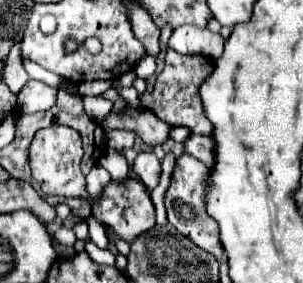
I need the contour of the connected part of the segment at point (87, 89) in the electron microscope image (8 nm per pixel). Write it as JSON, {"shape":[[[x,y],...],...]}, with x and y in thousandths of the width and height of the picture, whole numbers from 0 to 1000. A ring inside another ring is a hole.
{"shape":[[[310,283],[310,286],[274,286],[261,293],[257,318],[271,336],[330,336],[353,314],[370,307],[370,286],[363,283]]]}

